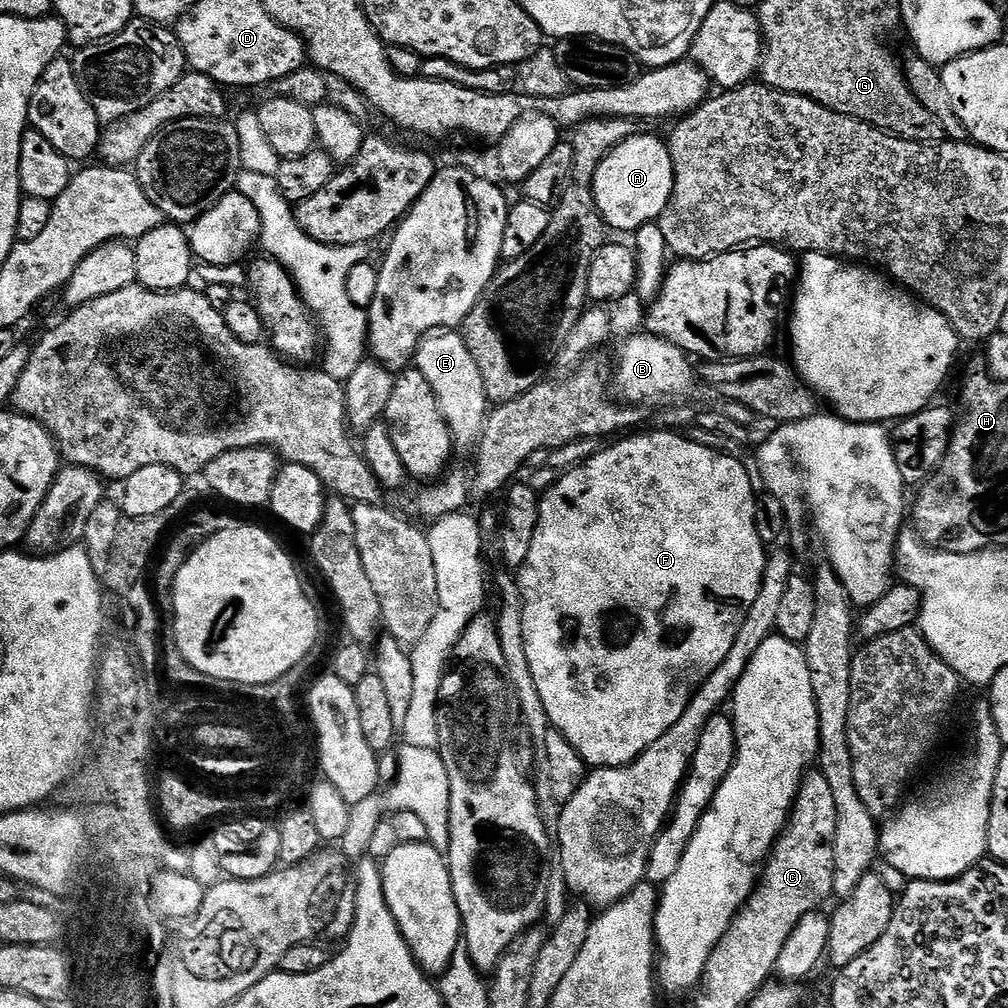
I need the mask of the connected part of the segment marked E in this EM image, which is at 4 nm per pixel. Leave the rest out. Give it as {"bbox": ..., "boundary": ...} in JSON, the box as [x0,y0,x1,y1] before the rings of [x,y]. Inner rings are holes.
{"bbox":[414,330,490,449],"boundary":[[[433,330],[416,348],[414,366],[430,382],[430,390],[434,390],[434,398],[440,407],[442,418],[446,422],[453,441],[464,448],[471,449],[480,439],[480,432],[490,411],[490,401],[486,394],[486,386],[482,382],[482,370],[478,370],[478,362],[474,362],[474,354],[466,350],[463,335],[456,330]]]}

